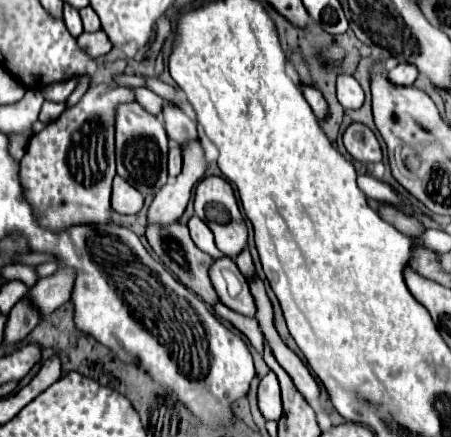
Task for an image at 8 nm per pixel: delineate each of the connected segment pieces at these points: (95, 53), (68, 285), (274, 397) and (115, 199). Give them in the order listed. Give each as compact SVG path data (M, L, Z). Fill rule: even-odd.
M96 31L96 33L82 33L76 39L78 47L82 47L82 51L86 51L88 55L92 55L92 59L106 55L112 49L112 43L108 39L108 35L104 31Z
M60 267L54 275L40 279L28 295L42 315L50 315L56 307L70 301L74 279L76 271L72 271L72 267Z
M270 371L258 387L258 405L260 411L266 419L274 419L278 421L282 415L282 401L280 401L280 385L276 375Z
M116 175L112 183L112 209L120 215L134 215L142 209L142 203L144 197L122 177Z

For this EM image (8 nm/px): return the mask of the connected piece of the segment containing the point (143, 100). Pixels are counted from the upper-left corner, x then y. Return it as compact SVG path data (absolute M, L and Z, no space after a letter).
M144 87L134 89L134 93L136 93L136 101L142 105L142 109L146 109L152 115L160 115L160 107L164 105L162 97L158 97L156 93L152 93L150 89L144 89Z

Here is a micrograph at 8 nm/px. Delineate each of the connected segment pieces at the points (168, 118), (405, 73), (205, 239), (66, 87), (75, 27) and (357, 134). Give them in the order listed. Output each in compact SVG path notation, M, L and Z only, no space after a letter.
M164 105L162 117L164 117L164 129L166 129L168 137L172 141L176 141L180 147L184 147L184 143L188 143L188 139L198 139L196 123L192 123L192 119L188 119L188 115L180 107Z
M402 63L402 65L396 65L394 69L388 71L388 81L390 83L396 83L398 87L408 87L416 81L418 77L418 71L414 65L408 65L408 63Z
M196 215L190 219L188 229L190 229L192 241L194 241L204 253L208 253L208 255L212 255L212 257L224 257L224 253L214 245L212 231L208 231L208 225L204 225Z
M68 79L68 81L60 81L60 83L50 83L46 87L42 87L42 95L48 101L56 101L62 103L68 99L68 95L74 91L76 87L76 79Z
M64 5L64 23L66 23L68 33L72 37L78 37L82 33L82 19L80 19L80 15L78 15L78 11L74 7Z
M352 123L344 131L344 147L346 151L362 161L362 163L378 163L382 161L382 151L376 135L362 123Z

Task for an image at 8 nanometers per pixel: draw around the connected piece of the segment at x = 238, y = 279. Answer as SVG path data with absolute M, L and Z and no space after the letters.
M228 257L216 259L210 269L212 285L220 297L222 303L228 303L232 311L240 311L242 315L254 315L254 299L248 289L248 281L238 271L236 263Z

